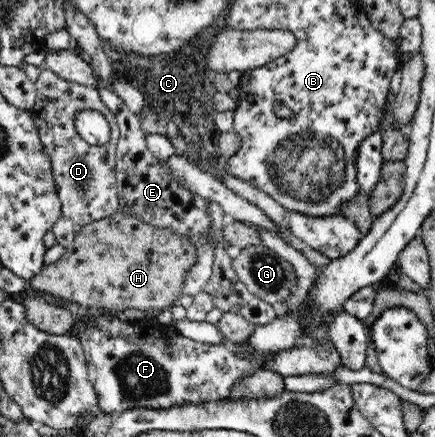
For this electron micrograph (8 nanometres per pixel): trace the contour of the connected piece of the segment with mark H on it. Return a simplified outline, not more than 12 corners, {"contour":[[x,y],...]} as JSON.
{"contour":[[134,214],[86,225],[33,289],[164,309],[196,244]]}

